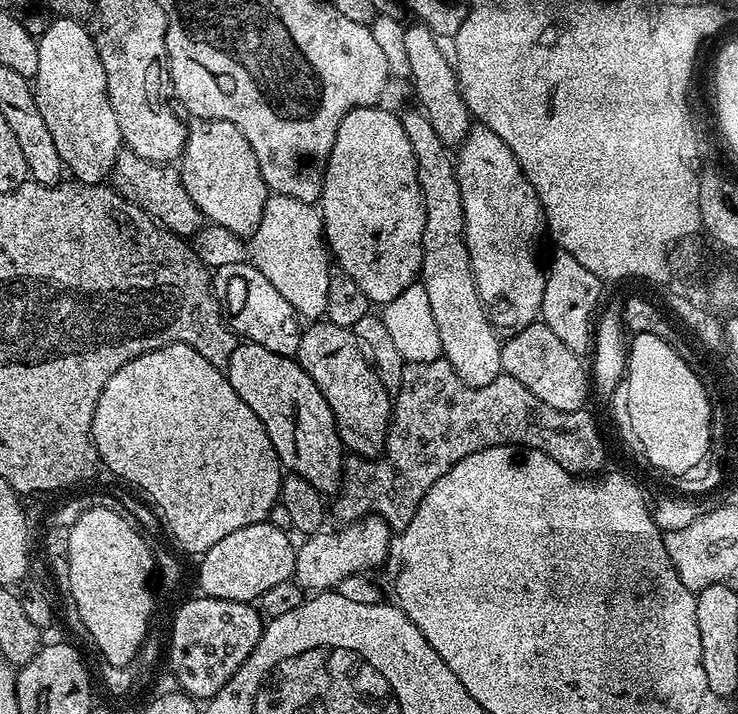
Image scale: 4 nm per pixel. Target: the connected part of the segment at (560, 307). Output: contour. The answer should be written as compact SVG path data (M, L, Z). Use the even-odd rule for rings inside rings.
M556 250L553 253L552 261L546 264L539 319L546 326L550 326L550 330L554 330L554 335L568 349L574 350L574 354L584 358L593 351L594 317L602 300L602 296L600 298L602 281L599 276L590 274L590 270L586 270L586 266L582 266L582 262L574 258L574 254L563 250Z

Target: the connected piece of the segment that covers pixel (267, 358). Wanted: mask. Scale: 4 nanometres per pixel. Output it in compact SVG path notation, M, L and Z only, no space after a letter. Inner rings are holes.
M247 342L237 343L234 354L230 354L230 362L226 369L226 375L230 386L234 386L234 394L258 414L262 426L266 426L266 434L270 434L270 442L276 451L276 457L280 460L281 465L291 475L306 478L310 486L314 486L321 494L335 493L340 487L340 478L346 459L346 449L340 443L340 435L334 422L334 414L322 398L322 390L302 370L302 366L291 356L274 354L274 350L266 350L266 346L249 344Z

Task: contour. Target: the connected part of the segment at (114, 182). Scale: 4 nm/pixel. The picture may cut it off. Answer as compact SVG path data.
M121 150L112 167L110 184L118 195L141 208L160 227L167 228L175 236L195 238L206 223L202 210L198 210L198 206L194 206L194 198L186 194L186 186L172 164L150 162L146 158L138 158L138 154Z

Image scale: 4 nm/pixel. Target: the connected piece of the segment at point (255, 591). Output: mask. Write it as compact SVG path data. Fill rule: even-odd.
M267 522L242 526L242 530L226 534L222 542L214 542L214 546L210 546L210 550L199 557L199 591L219 600L255 602L259 596L266 594L266 590L293 579L297 545L292 544L290 537L288 532L278 530L278 526Z

